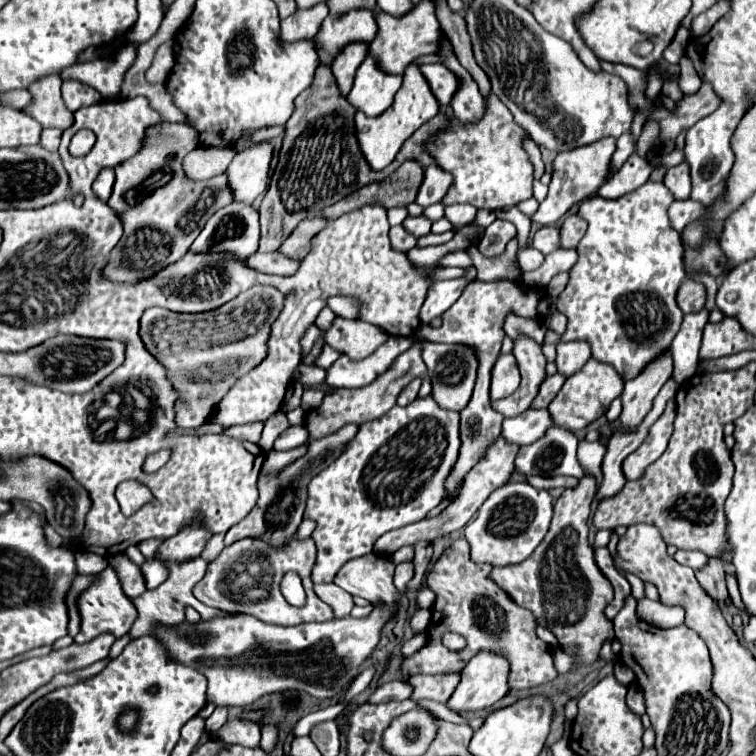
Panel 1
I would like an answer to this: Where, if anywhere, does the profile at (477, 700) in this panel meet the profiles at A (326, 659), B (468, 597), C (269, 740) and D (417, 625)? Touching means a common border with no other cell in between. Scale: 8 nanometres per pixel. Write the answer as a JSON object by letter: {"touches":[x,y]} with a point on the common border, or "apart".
{"A":"apart","B":{"touches":[496,652]},"C":"apart","D":"apart"}

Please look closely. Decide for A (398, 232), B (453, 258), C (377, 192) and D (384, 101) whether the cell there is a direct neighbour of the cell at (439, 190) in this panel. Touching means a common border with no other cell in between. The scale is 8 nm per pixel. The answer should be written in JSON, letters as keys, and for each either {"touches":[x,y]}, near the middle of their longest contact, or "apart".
{"A":"apart","B":"apart","C":{"touches":[420,185]},"D":"apart"}

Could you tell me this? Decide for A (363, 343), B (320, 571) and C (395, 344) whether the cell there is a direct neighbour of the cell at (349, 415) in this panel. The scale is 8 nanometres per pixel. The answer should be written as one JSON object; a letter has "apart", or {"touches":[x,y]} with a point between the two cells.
{"A":"apart","B":{"touches":[379,416]},"C":{"touches":[379,374]}}

